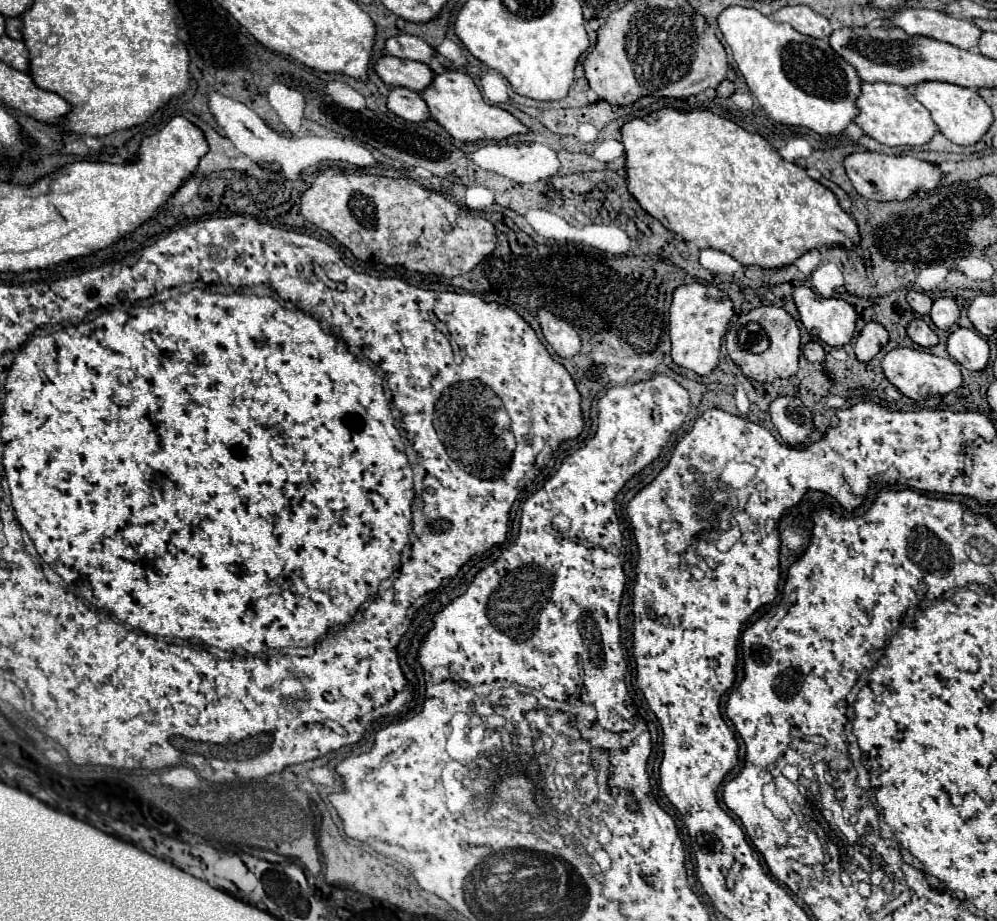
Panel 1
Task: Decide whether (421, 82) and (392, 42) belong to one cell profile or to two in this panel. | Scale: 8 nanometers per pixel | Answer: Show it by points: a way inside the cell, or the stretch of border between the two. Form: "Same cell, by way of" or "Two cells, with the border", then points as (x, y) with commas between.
Two cells, with the border (386, 54), (393, 55), (393, 57), (399, 57), (399, 59), (420, 61), (421, 63), (427, 64)

